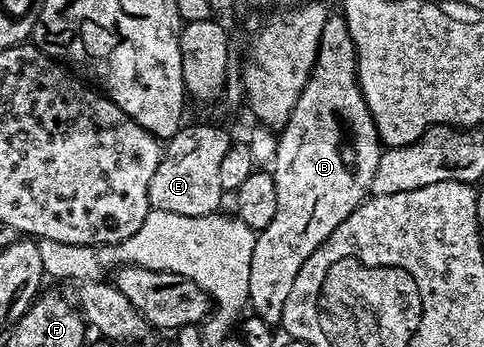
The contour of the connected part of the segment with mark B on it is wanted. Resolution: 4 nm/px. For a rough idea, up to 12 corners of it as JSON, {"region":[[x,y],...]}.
{"region":[[327,17],[278,134],[276,216],[249,309],[282,321],[296,272],[370,194],[384,147],[354,41]]}

